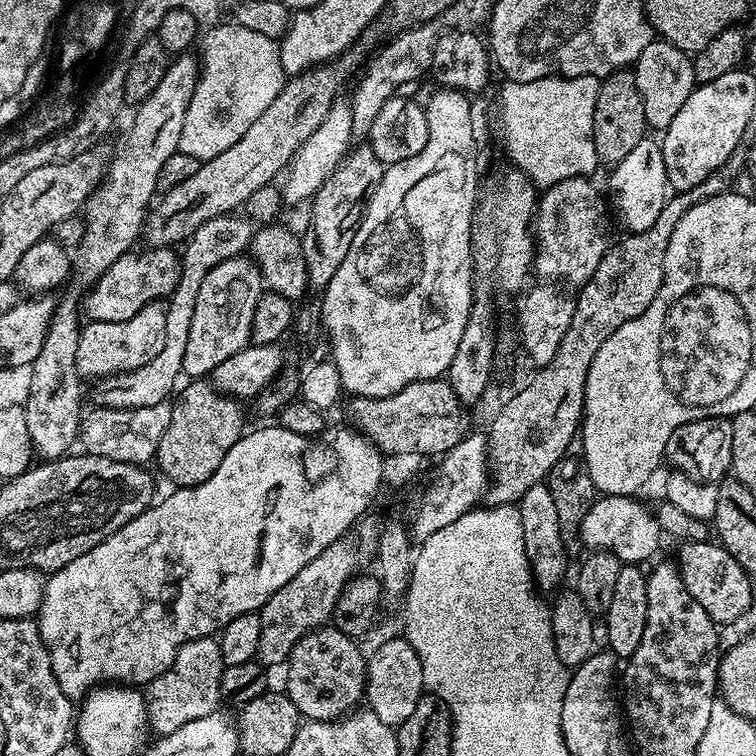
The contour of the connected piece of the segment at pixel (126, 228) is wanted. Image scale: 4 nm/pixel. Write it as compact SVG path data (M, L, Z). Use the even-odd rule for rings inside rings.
M192 54L177 55L169 63L166 74L162 74L162 82L158 82L154 94L135 109L136 117L132 120L128 141L111 159L100 187L82 209L84 237L71 253L73 281L91 286L111 266L108 256L117 260L133 251L135 244L132 243L136 236L138 240L141 235L142 225L153 203L152 195L158 192L158 170L162 170L166 158L180 151L182 125L186 123L186 110L190 106L190 98L194 98L201 67L201 61L197 57L195 60Z

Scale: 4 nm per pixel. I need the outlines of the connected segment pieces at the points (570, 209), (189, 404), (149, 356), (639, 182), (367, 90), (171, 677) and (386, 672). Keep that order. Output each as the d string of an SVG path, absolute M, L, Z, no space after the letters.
M575 176L566 178L539 193L534 217L534 272L535 275L540 275L541 281L559 282L564 286L583 286L592 277L594 270L598 270L598 262L602 262L602 258L608 253L610 208L605 197L600 197L599 190L591 184L592 182L587 176Z
M193 379L183 388L184 385L172 404L170 426L166 426L166 434L162 434L154 464L160 467L166 479L173 480L173 485L193 488L206 482L210 474L222 466L222 458L226 458L230 446L244 435L246 425L244 412L240 409L243 407L233 397L217 392L215 384L207 379Z
M167 299L155 300L134 318L126 318L126 322L98 322L93 320L85 323L78 338L78 354L76 369L81 377L92 379L92 382L106 380L110 376L118 376L122 372L136 372L140 366L158 358L162 346L166 346L166 318L168 317Z
M644 137L611 172L608 200L613 217L617 217L629 233L652 228L655 219L664 209L670 190L659 143L655 139L652 141L651 137Z
M435 23L419 24L410 30L393 36L371 57L366 69L359 77L360 85L356 93L350 96L350 103L361 129L368 129L372 125L374 114L386 106L390 97L401 91L403 84L412 84L415 80L427 77L432 71L432 59L434 58L434 46L438 35L438 28Z
M207 636L181 646L170 670L158 674L158 678L146 685L151 731L157 737L174 734L174 730L186 726L186 722L194 722L194 718L206 718L217 711L222 703L220 687L225 667L219 639Z
M398 636L386 641L378 652L369 659L365 669L365 703L369 711L378 716L386 725L399 727L410 718L425 686L422 678L421 659L405 637Z

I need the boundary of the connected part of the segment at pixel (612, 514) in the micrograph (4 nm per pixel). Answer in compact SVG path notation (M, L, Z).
M601 495L582 519L579 543L588 550L613 552L624 564L643 565L643 560L650 559L659 550L662 529L653 509L638 501L630 496Z

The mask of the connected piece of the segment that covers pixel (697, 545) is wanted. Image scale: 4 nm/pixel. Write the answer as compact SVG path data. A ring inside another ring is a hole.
M697 540L695 542L684 542L679 545L680 560L678 567L682 574L682 580L686 582L686 590L694 594L694 599L698 601L698 606L710 614L710 618L718 626L732 624L739 616L744 616L748 612L748 607L752 604L752 588L754 582L738 566L734 554L730 554L719 542L709 542L708 540Z

